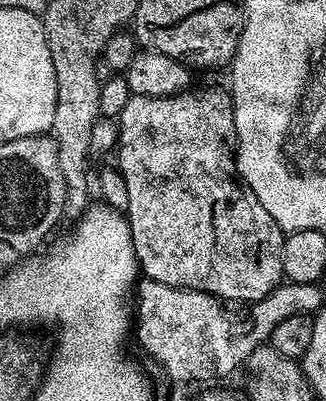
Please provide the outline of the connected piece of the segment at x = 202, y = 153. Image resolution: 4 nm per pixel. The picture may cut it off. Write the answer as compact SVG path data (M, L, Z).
M189 88L182 93L169 97L135 97L132 96L122 107L118 118L120 163L118 170L126 181L129 205L126 210L126 220L132 232L132 242L136 252L136 264L139 272L147 280L166 283L175 289L193 289L219 297L225 303L251 303L270 295L282 283L284 268L282 267L282 247L285 234L276 226L274 219L266 212L266 207L258 203L258 195L250 191L240 180L236 171L236 124L232 110L232 94L220 89Z

